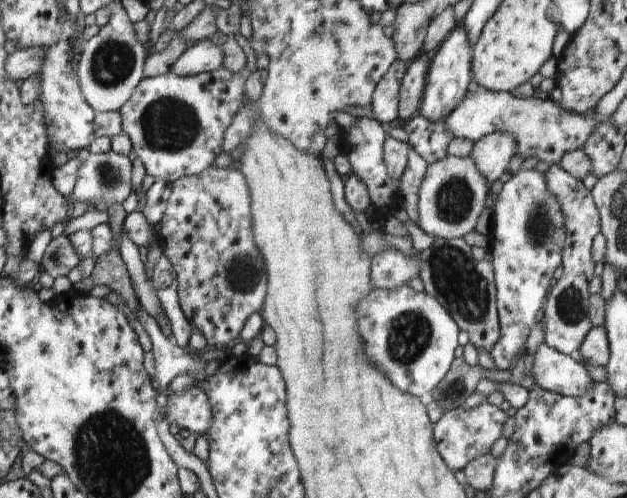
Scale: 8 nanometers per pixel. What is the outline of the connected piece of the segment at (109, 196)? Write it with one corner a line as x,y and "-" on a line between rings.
109,150
102,154
90,153
89,157
81,162
71,198
73,202
83,201
83,203
93,205
101,201
107,205
122,204
133,191
131,159

